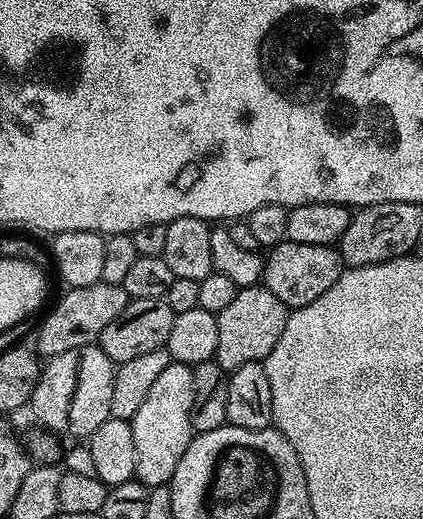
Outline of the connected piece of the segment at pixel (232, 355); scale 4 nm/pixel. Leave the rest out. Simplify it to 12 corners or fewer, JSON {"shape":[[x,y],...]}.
{"shape":[[241,287],[216,316],[226,373],[267,359],[290,308],[267,287]]}

